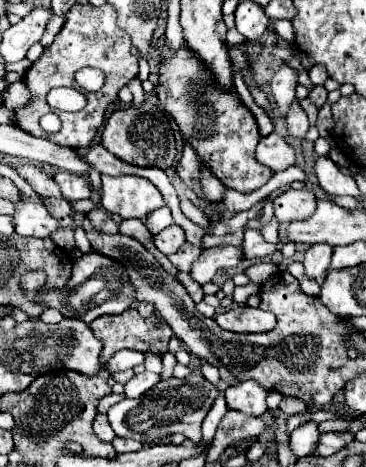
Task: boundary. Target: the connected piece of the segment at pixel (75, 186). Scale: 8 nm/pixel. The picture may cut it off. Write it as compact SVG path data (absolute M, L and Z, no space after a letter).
M56 172L54 174L54 182L60 186L60 192L64 196L64 200L82 200L82 198L90 198L90 182L86 176L78 176L72 172Z

